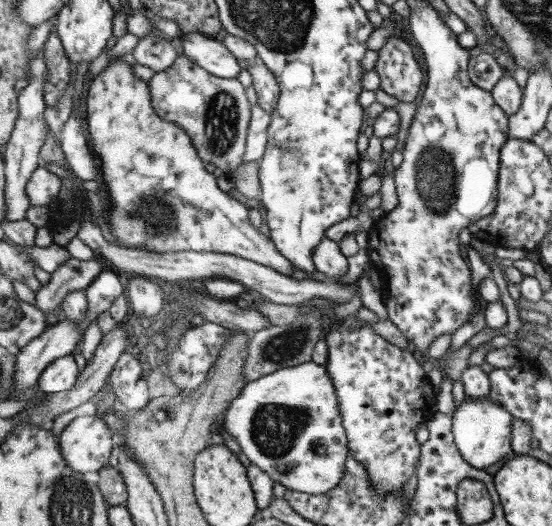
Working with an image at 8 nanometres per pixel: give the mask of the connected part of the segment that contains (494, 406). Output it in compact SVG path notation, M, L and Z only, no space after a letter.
M466 397L454 414L454 440L463 459L477 469L489 469L501 459L507 459L513 452L513 422L515 417L497 399Z

